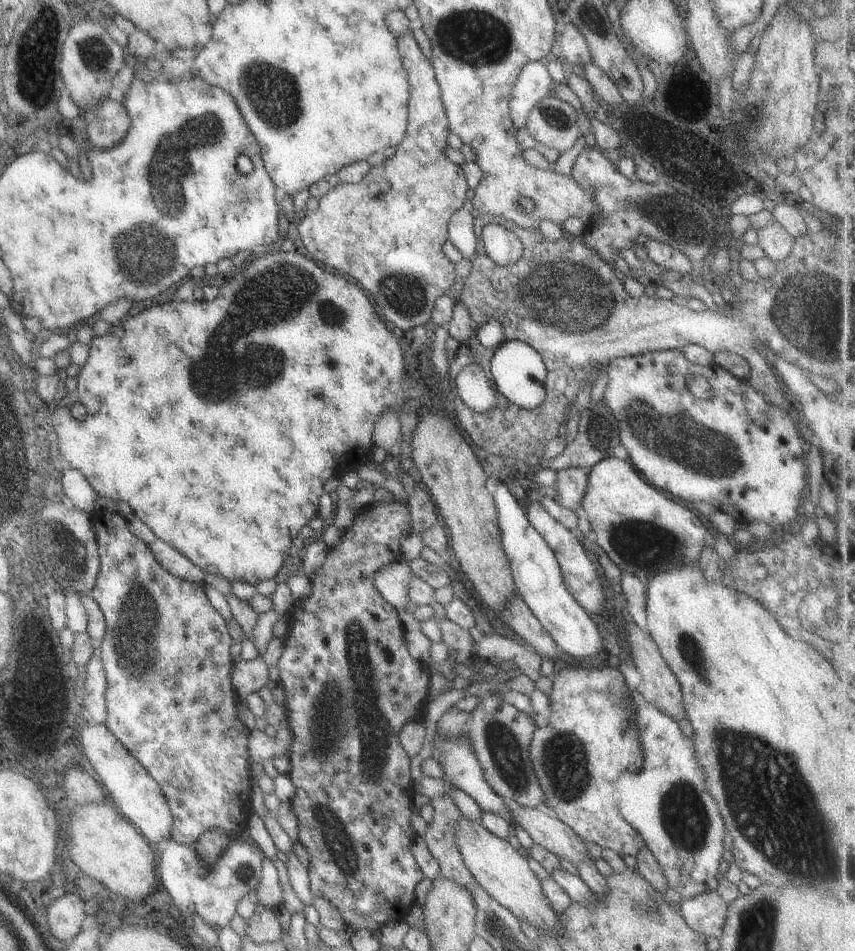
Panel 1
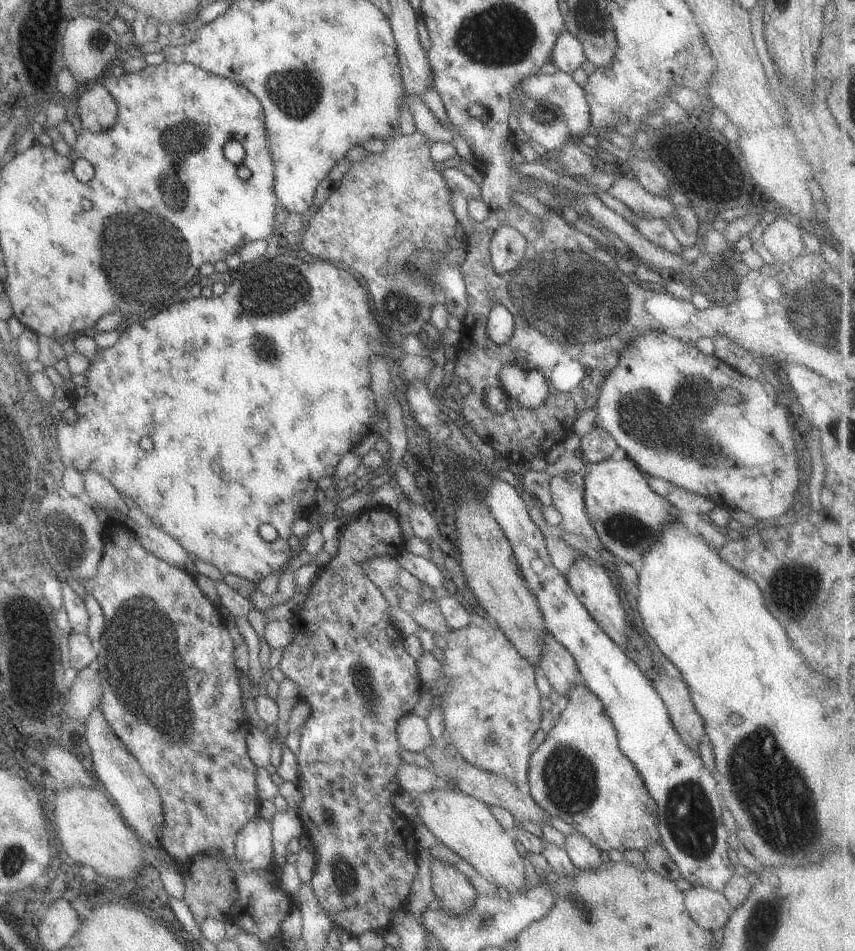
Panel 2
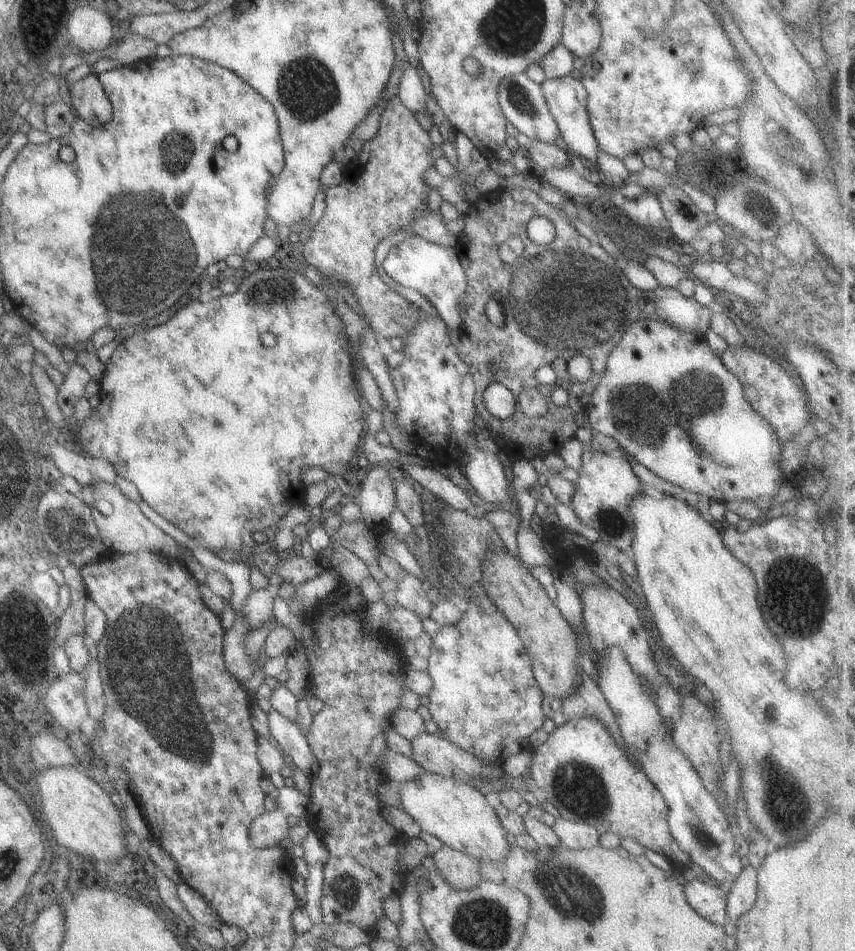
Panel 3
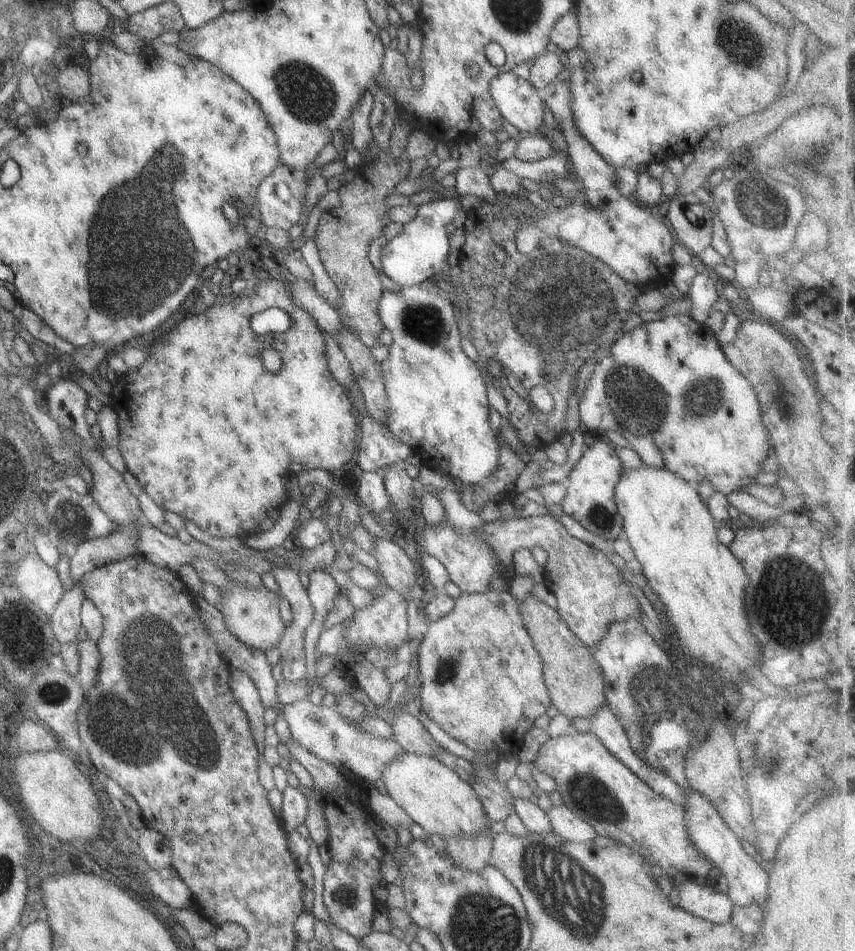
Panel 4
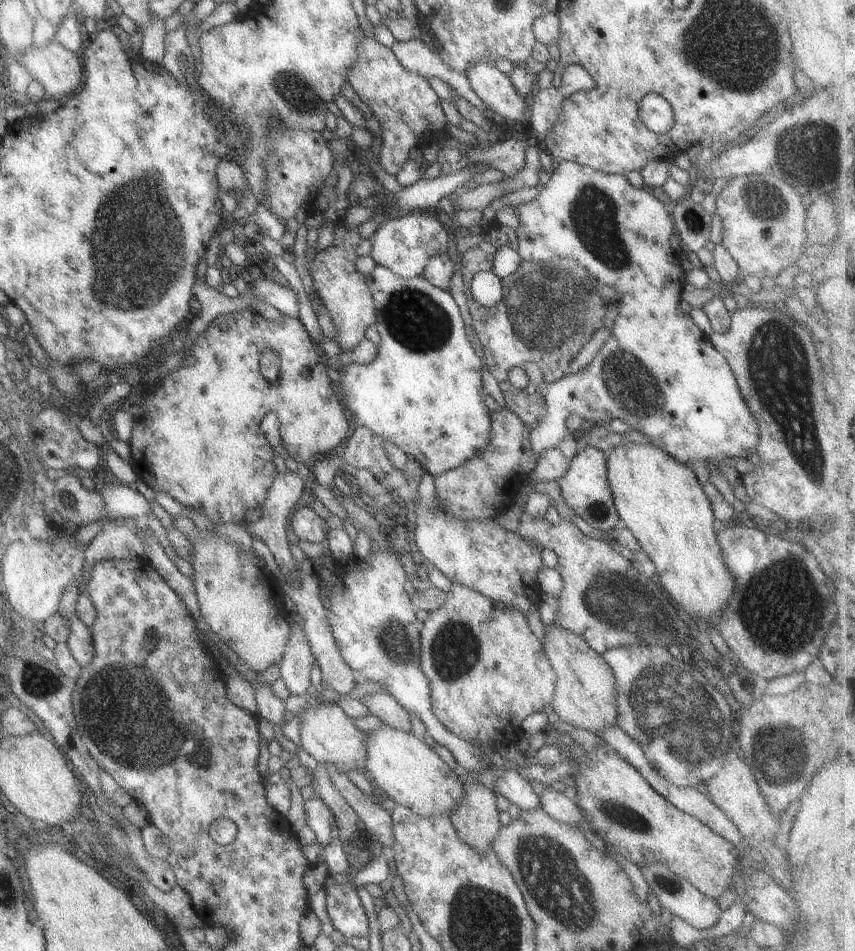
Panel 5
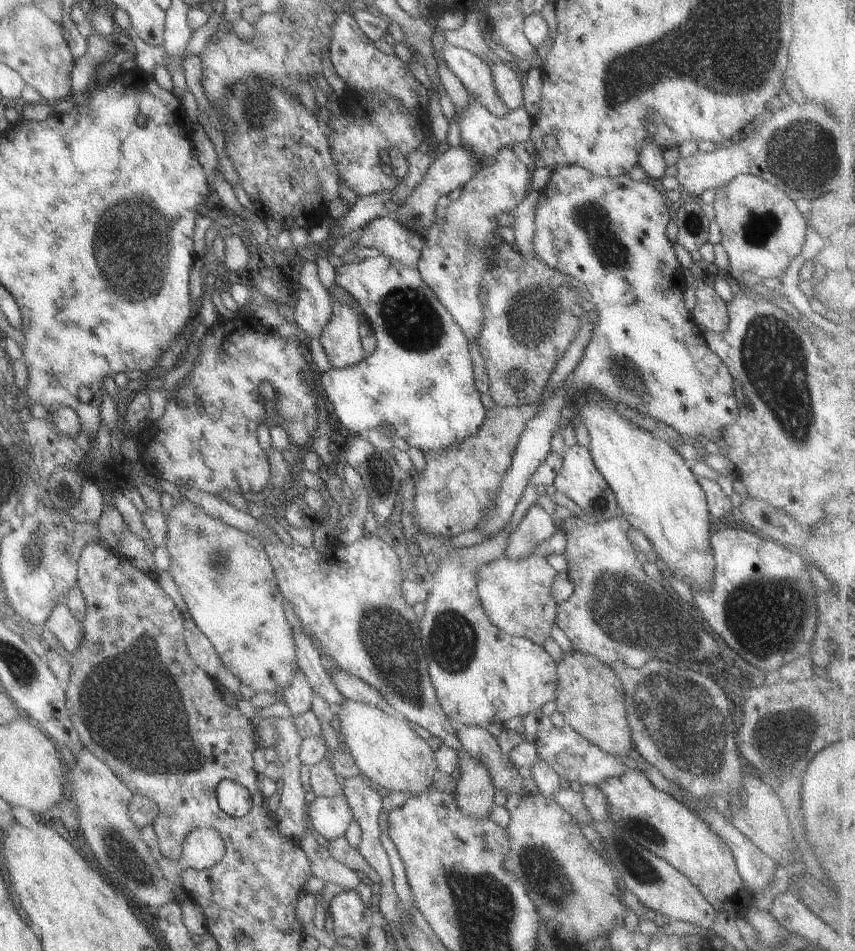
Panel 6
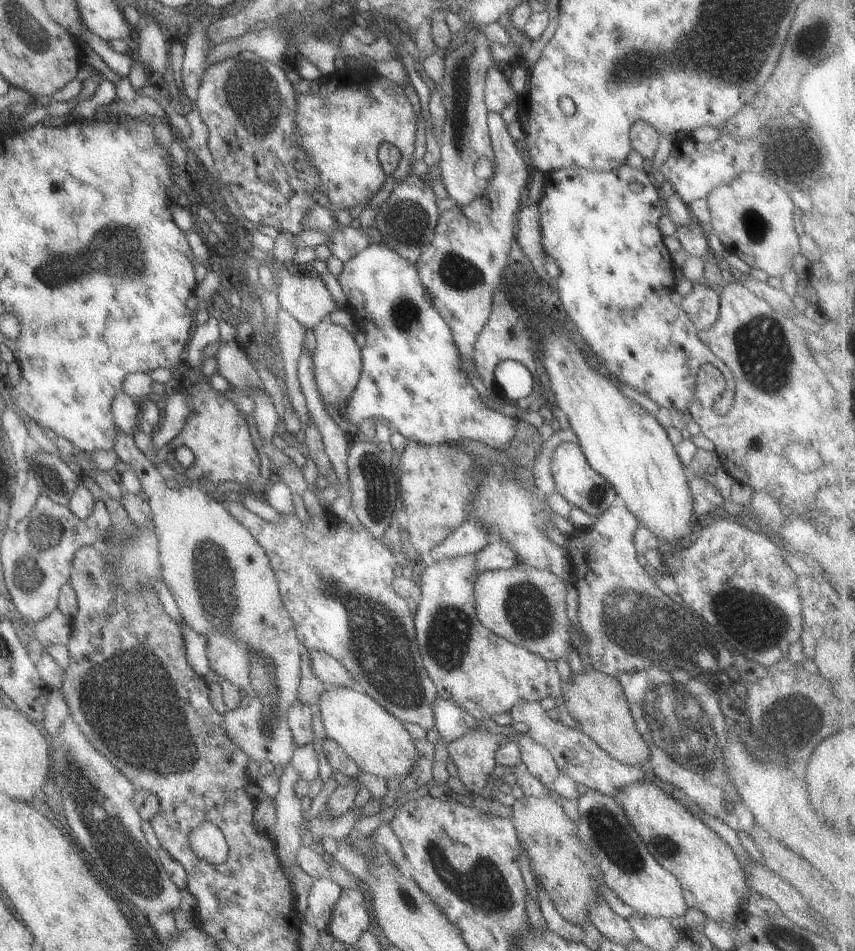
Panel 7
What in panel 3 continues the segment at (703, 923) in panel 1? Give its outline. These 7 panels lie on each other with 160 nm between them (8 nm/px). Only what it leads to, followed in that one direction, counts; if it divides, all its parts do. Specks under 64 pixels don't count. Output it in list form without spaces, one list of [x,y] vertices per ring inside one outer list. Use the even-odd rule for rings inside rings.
[[[692,879],[684,882],[682,893],[687,904],[705,920],[716,925],[729,922],[725,914],[726,894],[719,888]]]

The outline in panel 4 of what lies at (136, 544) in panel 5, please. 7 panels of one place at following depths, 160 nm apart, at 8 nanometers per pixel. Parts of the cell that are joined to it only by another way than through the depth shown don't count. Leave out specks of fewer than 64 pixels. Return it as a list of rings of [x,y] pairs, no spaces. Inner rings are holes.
[[[76,583],[62,594],[50,614],[48,625],[59,644],[76,641],[75,634],[80,626],[80,606],[83,599],[81,584]]]

